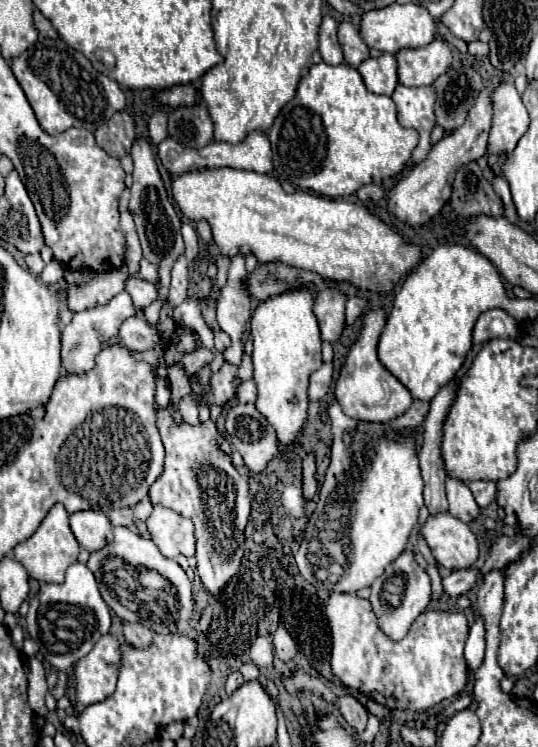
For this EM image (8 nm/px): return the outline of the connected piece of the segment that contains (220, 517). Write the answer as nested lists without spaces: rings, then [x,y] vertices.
[[[170,408],[168,410],[158,410],[158,430],[166,448],[166,460],[164,460],[164,472],[162,476],[152,484],[150,488],[150,500],[152,504],[160,504],[166,508],[172,508],[184,518],[190,518],[196,528],[196,574],[200,576],[204,588],[210,594],[218,594],[226,582],[236,576],[240,568],[240,560],[244,556],[244,528],[250,518],[250,494],[248,494],[248,480],[238,474],[238,470],[232,466],[230,456],[226,456],[218,446],[218,430],[214,422],[204,422],[200,426],[190,426],[182,424],[176,426],[172,422]]]

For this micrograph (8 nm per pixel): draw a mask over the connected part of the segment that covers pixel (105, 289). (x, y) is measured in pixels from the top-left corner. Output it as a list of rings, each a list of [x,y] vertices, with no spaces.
[[[110,270],[96,274],[86,286],[68,286],[68,308],[72,312],[80,312],[96,304],[106,304],[112,296],[124,290],[126,276],[128,274],[122,270]]]

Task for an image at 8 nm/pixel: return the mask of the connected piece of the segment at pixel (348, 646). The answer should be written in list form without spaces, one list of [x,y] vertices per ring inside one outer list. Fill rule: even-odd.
[[[332,592],[322,600],[322,608],[332,634],[332,672],[344,686],[360,690],[388,710],[414,712],[426,712],[464,690],[468,682],[468,664],[464,660],[468,620],[462,612],[426,610],[414,620],[410,632],[394,642],[378,628],[370,602],[356,594]]]

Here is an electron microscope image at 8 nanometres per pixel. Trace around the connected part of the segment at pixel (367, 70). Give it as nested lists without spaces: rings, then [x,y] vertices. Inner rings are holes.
[[[380,54],[378,58],[366,58],[358,72],[372,94],[390,96],[398,84],[398,64],[394,54]]]

